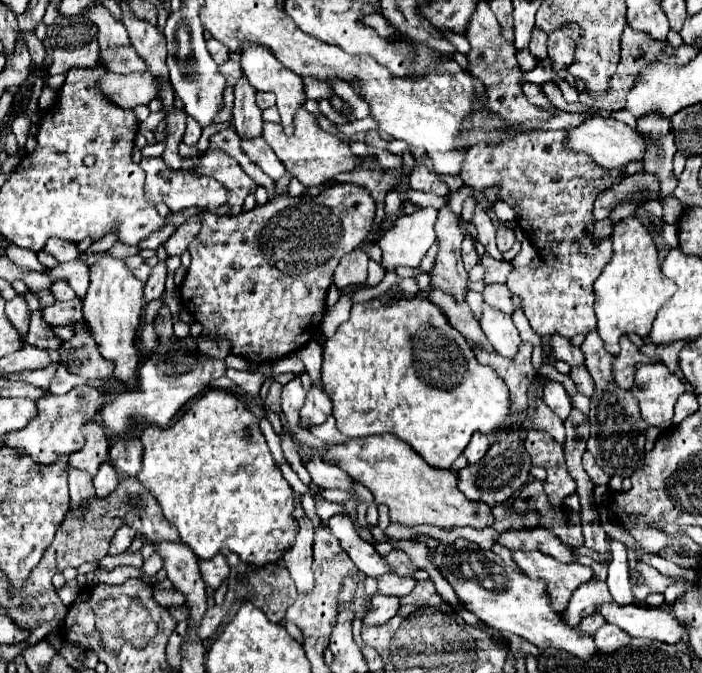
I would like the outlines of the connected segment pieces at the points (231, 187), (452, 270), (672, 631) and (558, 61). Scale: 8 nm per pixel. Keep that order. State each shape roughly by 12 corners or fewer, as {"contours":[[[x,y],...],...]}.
{"contours":[[[214,142],[194,173],[214,177],[230,191],[232,213],[256,183]],[[448,203],[438,209],[432,285],[464,303],[464,231]],[[658,607],[598,609],[630,637],[674,645],[682,641],[682,619]],[[564,25],[548,35],[556,73],[572,63],[582,29]]]}

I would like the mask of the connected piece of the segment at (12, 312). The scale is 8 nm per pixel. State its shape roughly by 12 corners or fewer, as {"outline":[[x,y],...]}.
{"outline":[[24,295],[6,303],[6,315],[26,337],[30,309]]}

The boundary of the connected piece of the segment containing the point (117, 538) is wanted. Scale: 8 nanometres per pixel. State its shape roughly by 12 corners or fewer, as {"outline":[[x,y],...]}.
{"outline":[[120,527],[110,543],[110,555],[124,553],[136,531]]}

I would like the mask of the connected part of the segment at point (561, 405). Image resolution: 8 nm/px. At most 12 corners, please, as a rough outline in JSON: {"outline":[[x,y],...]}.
{"outline":[[558,381],[544,385],[542,401],[564,421],[572,403]]}

